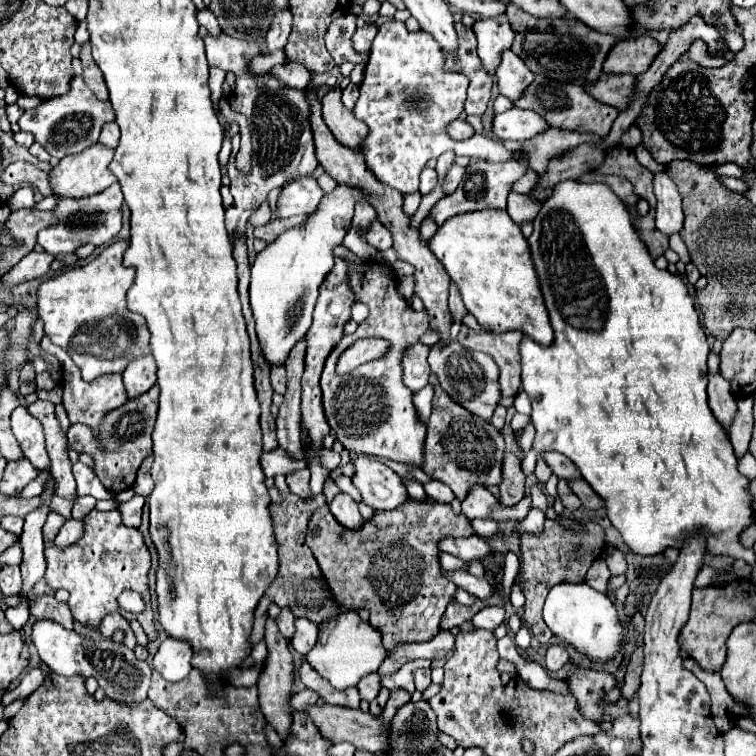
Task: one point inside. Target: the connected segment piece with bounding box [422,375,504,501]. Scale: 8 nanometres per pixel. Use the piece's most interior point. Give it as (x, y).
(472, 453)

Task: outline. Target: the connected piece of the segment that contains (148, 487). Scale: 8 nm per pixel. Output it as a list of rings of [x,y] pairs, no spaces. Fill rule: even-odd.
[[[152,455],[142,461],[142,465],[138,469],[138,475],[136,475],[136,481],[132,485],[132,489],[142,497],[148,497],[152,493],[152,489],[154,489],[154,481],[150,477],[150,469],[152,469]]]

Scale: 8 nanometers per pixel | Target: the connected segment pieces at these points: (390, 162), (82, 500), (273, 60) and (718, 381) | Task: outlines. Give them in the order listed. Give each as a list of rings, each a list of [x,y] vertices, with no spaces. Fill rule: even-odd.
[[[394,19],[378,27],[364,69],[364,81],[360,83],[354,115],[368,125],[368,135],[360,143],[368,169],[378,181],[398,189],[402,195],[416,193],[426,163],[446,151],[488,161],[508,161],[512,157],[512,151],[504,149],[498,139],[494,141],[484,135],[474,135],[460,143],[448,137],[446,125],[464,111],[468,79],[444,71],[442,65],[442,49],[430,33],[424,33],[422,29],[412,33],[402,21]]]
[[[92,496],[78,497],[72,508],[72,518],[83,519],[92,509],[95,508],[96,500]]]
[[[276,51],[276,53],[272,53],[272,55],[268,55],[268,57],[262,57],[262,55],[256,55],[256,57],[252,57],[252,59],[248,59],[248,71],[252,73],[252,75],[264,75],[264,73],[268,73],[270,71],[270,67],[274,67],[274,65],[278,65],[278,63],[285,63],[286,55],[284,51]]]
[[[708,375],[710,383],[708,383],[708,405],[716,417],[716,421],[728,431],[734,417],[736,417],[736,403],[738,399],[732,397],[732,391],[730,391],[730,385],[726,379],[718,375]]]

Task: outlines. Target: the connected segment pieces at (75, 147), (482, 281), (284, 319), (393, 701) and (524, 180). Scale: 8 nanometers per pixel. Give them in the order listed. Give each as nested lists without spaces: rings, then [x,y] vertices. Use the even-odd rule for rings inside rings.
[[[74,77],[70,89],[64,97],[56,97],[52,101],[40,103],[36,109],[24,111],[18,125],[22,131],[34,135],[34,139],[56,159],[64,155],[80,153],[98,141],[100,129],[104,123],[114,121],[114,109],[110,101],[100,101],[96,95],[84,85],[82,77]]]
[[[488,209],[456,215],[438,227],[428,247],[458,285],[468,313],[474,315],[482,327],[488,327],[492,333],[516,329],[540,345],[552,343],[552,327],[530,259],[528,241],[520,225],[516,225],[506,211]]]
[[[336,185],[334,191],[324,195],[320,207],[308,217],[308,221],[284,231],[256,255],[250,279],[250,305],[256,319],[256,335],[262,355],[270,367],[284,365],[290,349],[310,329],[318,287],[334,265],[332,249],[342,243],[348,225],[352,223],[354,205],[362,199],[366,197],[356,187]]]
[[[390,689],[390,697],[388,697],[388,701],[386,701],[386,705],[384,705],[382,713],[380,713],[380,719],[382,719],[384,723],[388,723],[388,721],[394,717],[396,709],[398,709],[400,705],[408,703],[408,701],[410,701],[410,693],[408,693],[406,689]]]
[[[528,169],[526,175],[520,177],[520,179],[514,183],[514,189],[516,189],[516,193],[528,193],[534,185],[536,185],[536,171],[534,171],[534,169]]]

